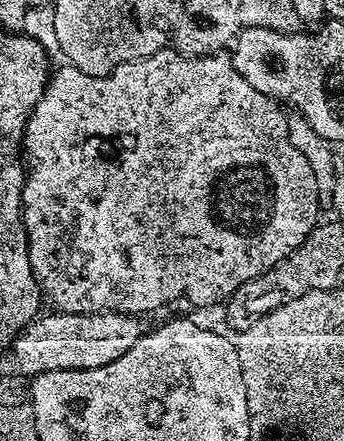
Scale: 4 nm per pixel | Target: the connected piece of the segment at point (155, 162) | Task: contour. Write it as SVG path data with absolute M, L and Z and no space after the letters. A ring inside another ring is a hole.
M163 49L152 56L139 62L126 62L120 64L114 71L106 76L88 76L71 65L63 65L58 71L51 74L40 101L34 106L30 119L26 123L26 131L22 134L22 151L24 152L24 163L28 168L26 173L26 184L22 187L22 224L26 230L26 241L30 245L30 264L32 273L38 282L38 288L47 300L55 303L57 310L63 315L95 315L98 311L115 311L121 315L136 315L146 317L149 311L158 311L177 299L186 298L188 302L195 303L198 307L206 307L209 303L221 304L230 298L230 294L240 285L260 277L265 271L271 271L282 259L286 259L295 251L308 237L308 233L319 222L320 210L318 208L316 177L313 176L312 167L304 159L304 154L296 149L289 141L287 112L275 100L270 99L260 89L252 89L244 77L234 67L234 60L229 54L219 53L217 55L205 55L203 59L190 59L186 55L173 49Z

